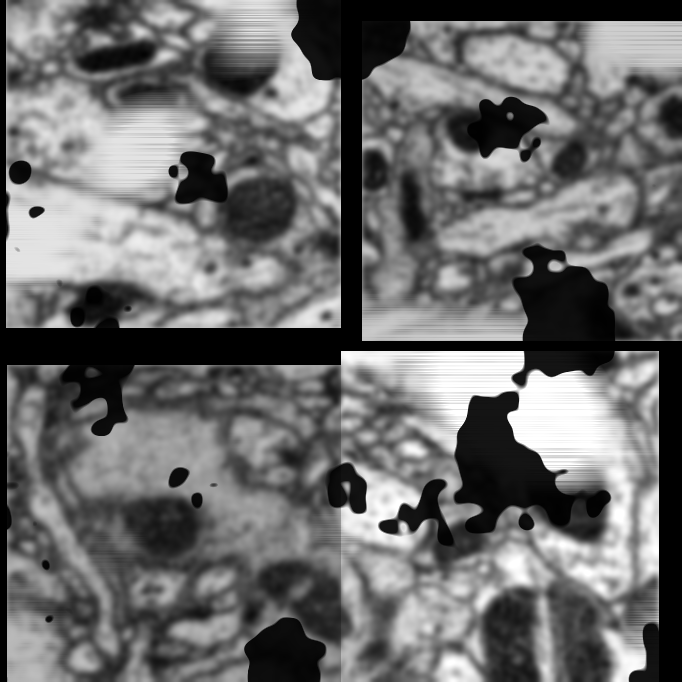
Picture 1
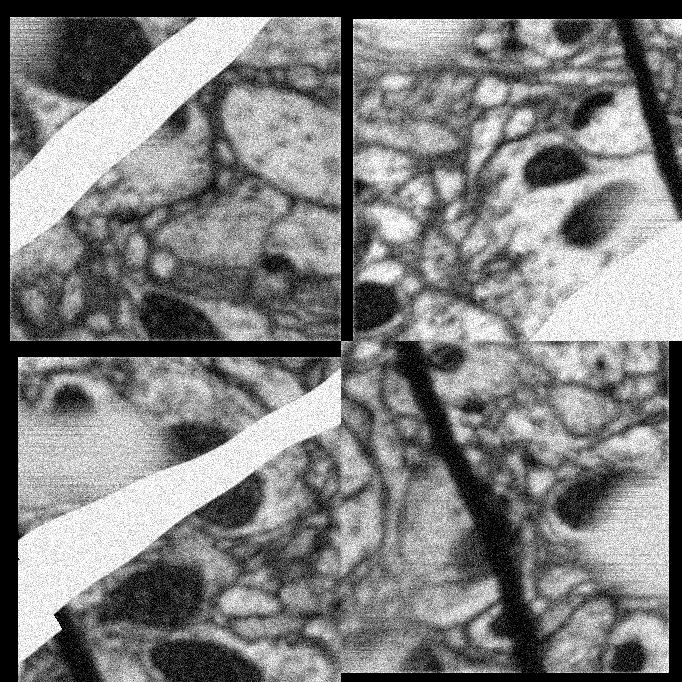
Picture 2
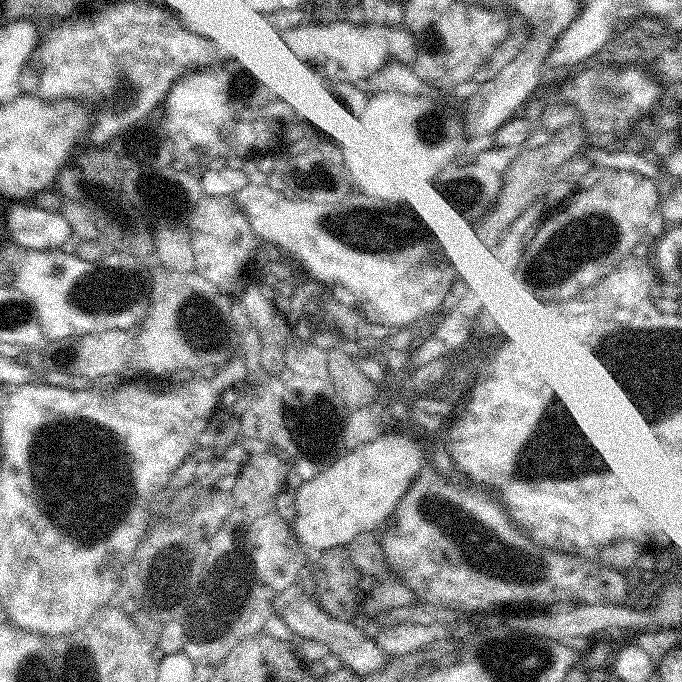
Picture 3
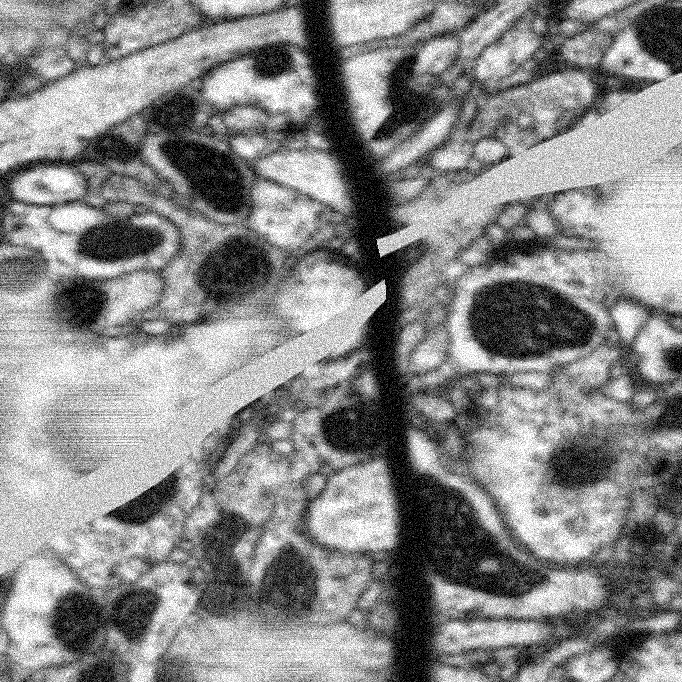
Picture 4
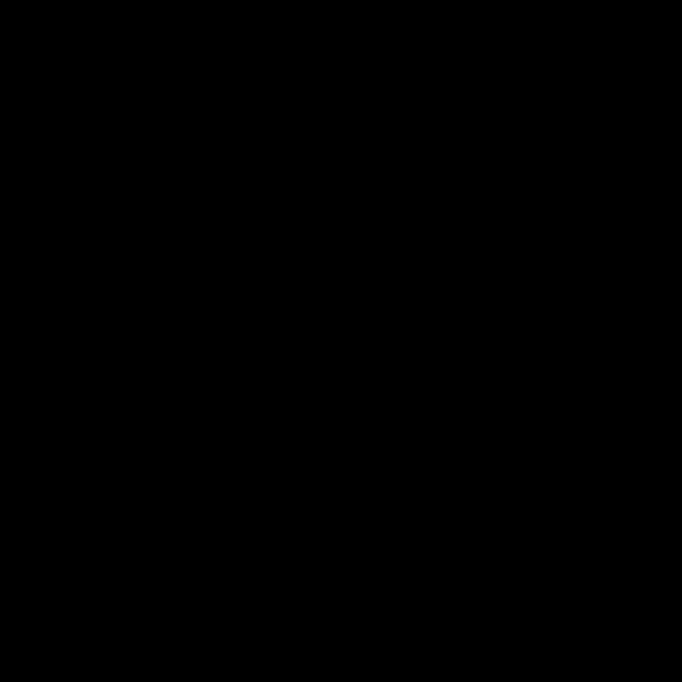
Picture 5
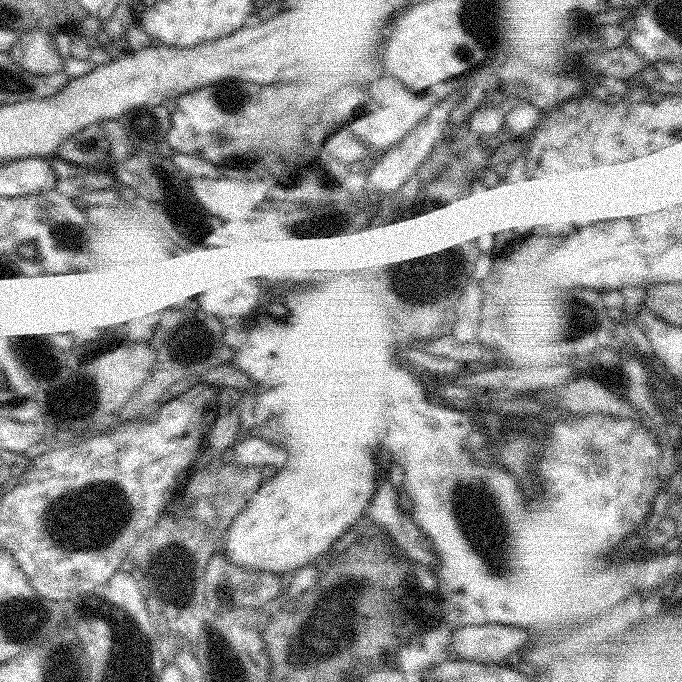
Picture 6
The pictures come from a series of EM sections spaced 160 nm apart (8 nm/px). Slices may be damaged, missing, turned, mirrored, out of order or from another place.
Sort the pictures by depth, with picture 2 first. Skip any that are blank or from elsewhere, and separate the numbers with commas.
2, 3, 4, 6, 1

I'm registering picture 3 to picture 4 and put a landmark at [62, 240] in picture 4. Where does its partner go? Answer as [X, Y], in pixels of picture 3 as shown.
[47, 285]

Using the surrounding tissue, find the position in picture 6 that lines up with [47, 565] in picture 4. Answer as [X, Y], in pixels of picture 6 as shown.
[5, 581]

